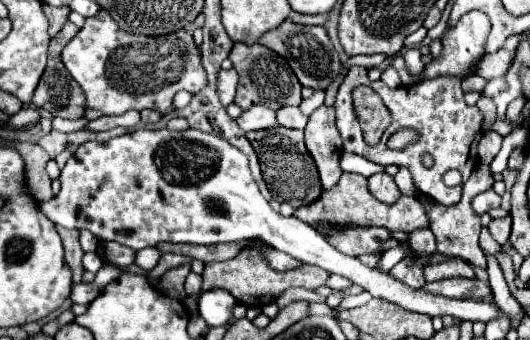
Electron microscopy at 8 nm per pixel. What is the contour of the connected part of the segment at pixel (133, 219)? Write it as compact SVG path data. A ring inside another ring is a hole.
M136 130L124 136L116 136L108 140L106 144L100 142L86 142L82 144L74 156L68 158L66 166L60 174L62 190L58 196L54 196L48 202L40 202L42 212L54 222L64 228L78 228L78 230L90 230L96 238L108 242L120 242L124 246L130 246L134 250L142 250L146 246L154 246L158 242L190 242L190 244L218 244L218 242L242 242L250 238L264 240L272 248L278 248L290 256L294 256L300 262L320 266L328 270L330 274L340 274L350 278L354 284L362 286L376 298L384 298L388 302L394 302L406 310L428 314L428 316L444 316L450 314L458 320L470 320L470 322L490 322L498 316L510 318L498 304L486 302L486 300L450 300L442 296L432 296L424 290L412 290L392 278L390 274L376 272L368 266L364 266L358 258L346 256L338 252L328 240L322 238L312 226L300 222L298 218L290 216L284 218L282 214L274 212L270 204L260 194L252 172L248 168L248 158L238 152L232 144L228 144L224 138L200 132L200 130L184 130L184 132L172 132L172 130Z

